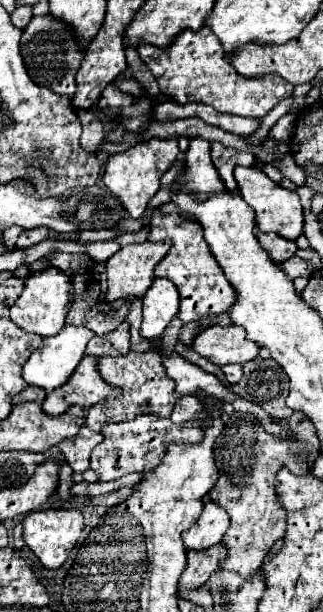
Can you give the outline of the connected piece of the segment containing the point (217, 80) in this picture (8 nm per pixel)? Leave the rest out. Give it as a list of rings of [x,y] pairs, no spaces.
[[[206,26],[198,32],[184,30],[182,34],[178,34],[178,38],[174,38],[172,46],[166,50],[142,44],[138,48],[138,54],[154,74],[160,92],[174,98],[178,104],[202,102],[216,108],[222,114],[264,118],[280,100],[290,98],[294,90],[294,86],[282,80],[280,76],[264,76],[254,80],[238,76],[238,72],[230,68],[220,40]]]

